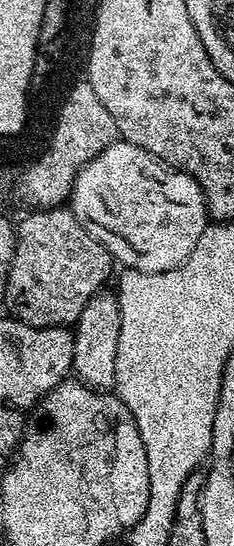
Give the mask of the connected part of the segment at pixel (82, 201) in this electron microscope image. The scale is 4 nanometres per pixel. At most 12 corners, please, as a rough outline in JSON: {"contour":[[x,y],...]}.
{"contour":[[116,139],[71,214],[120,266],[175,269],[206,231],[198,183]]}

